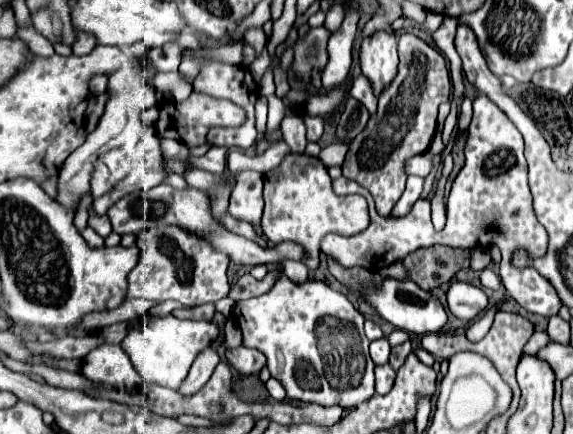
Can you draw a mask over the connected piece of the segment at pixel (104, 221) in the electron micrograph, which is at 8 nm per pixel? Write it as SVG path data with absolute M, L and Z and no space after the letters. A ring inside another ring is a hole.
M90 211L90 219L88 219L88 225L100 235L100 237L108 237L112 233L112 225L110 225L110 219L108 217L98 217L98 215L92 215Z

